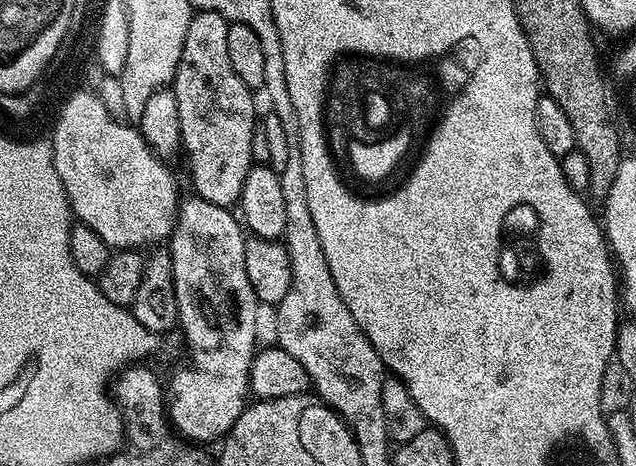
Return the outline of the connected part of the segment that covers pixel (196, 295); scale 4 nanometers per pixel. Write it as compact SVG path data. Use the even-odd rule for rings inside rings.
M198 195L190 196L184 196L179 202L175 230L169 238L169 254L179 312L178 324L187 336L187 353L191 356L191 365L181 366L172 375L171 382L166 382L165 400L171 427L180 437L192 443L218 442L227 436L233 423L237 423L249 404L251 361L257 352L255 332L259 329L261 303L245 271L247 237L240 218L226 205L214 205Z

